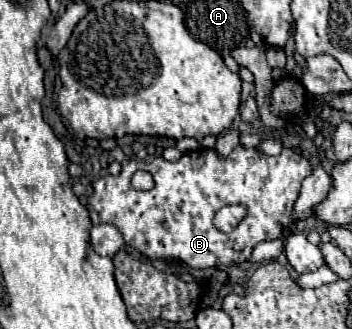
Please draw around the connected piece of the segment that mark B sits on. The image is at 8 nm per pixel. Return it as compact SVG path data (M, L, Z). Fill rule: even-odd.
M241 144L229 156L221 156L217 150L197 150L183 154L177 162L163 158L153 162L129 160L119 176L107 174L93 184L87 210L93 224L107 222L117 226L125 242L149 258L175 260L189 268L243 264L259 242L277 240L285 232L301 182L309 174L309 160L289 148L283 148L279 156L267 156ZM137 170L153 176L155 186L151 190L135 190L131 186L131 176ZM229 204L243 204L247 216L233 232L223 234L213 226L213 216Z

